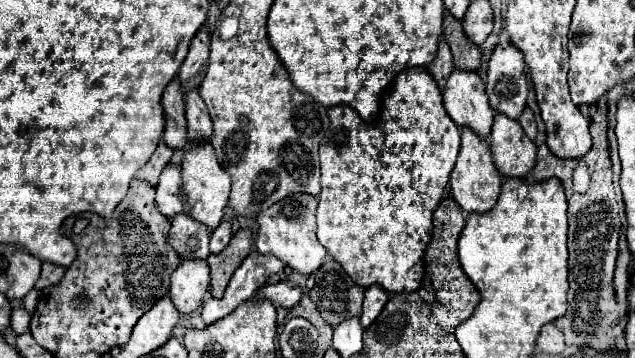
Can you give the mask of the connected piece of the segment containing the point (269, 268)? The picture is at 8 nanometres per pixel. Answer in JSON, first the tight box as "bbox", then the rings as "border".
{"bbox":[202,250,284,326],"border":[[[252,250],[244,258],[240,268],[234,272],[224,296],[220,300],[208,298],[204,302],[204,306],[202,306],[202,322],[206,326],[210,326],[216,320],[232,314],[238,304],[252,298],[256,294],[256,290],[260,290],[264,286],[268,276],[278,274],[282,268],[284,268],[284,264],[276,256],[260,254],[260,252]]]}

